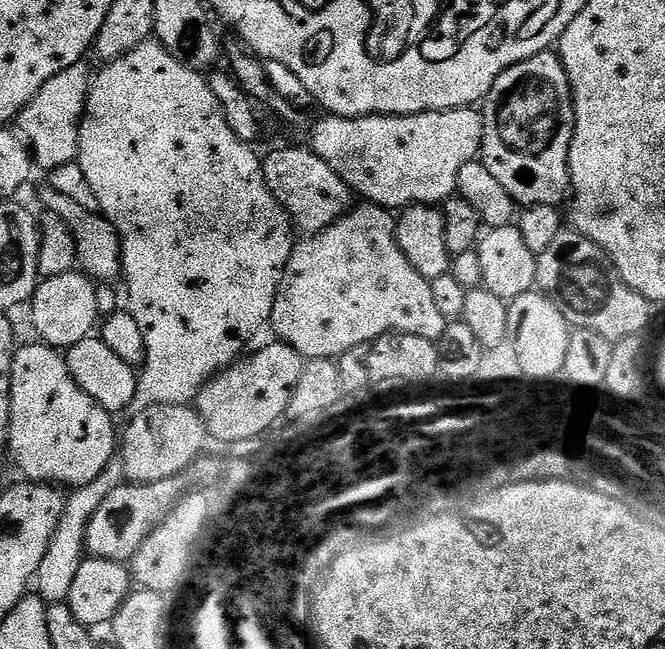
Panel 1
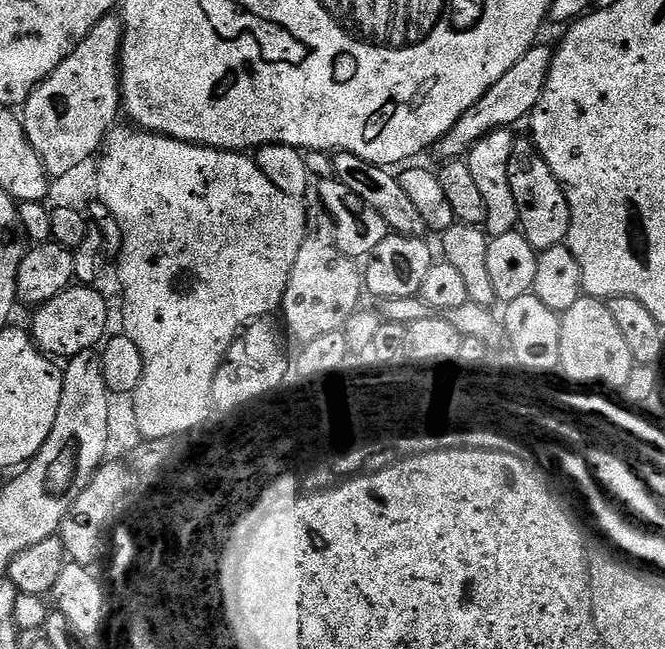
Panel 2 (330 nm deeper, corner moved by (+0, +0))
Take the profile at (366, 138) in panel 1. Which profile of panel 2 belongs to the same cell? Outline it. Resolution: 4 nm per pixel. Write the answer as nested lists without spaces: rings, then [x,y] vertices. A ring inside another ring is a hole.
[[[540,42],[526,54],[522,54],[522,58],[514,62],[511,70],[502,74],[502,78],[494,82],[490,91],[474,107],[466,110],[466,114],[458,118],[458,122],[440,141],[438,151],[444,155],[444,158],[463,157],[468,149],[477,144],[487,132],[495,132],[498,128],[511,129],[512,124],[518,123],[519,120],[527,121],[546,86],[546,78],[552,65],[552,53],[551,47],[547,48],[543,42]]]

